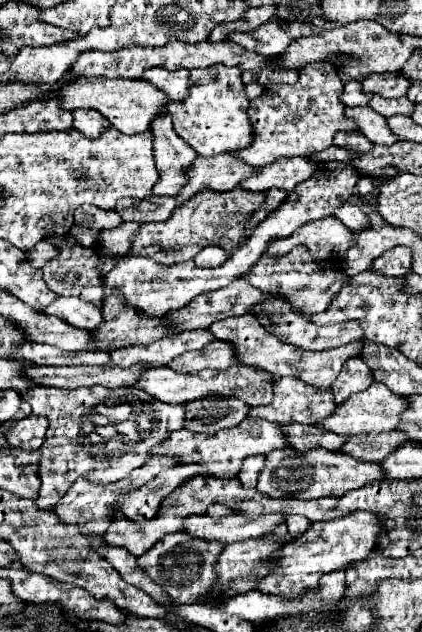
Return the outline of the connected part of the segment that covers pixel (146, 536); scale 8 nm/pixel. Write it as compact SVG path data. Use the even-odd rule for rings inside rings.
M195 476L187 482L183 482L181 486L177 486L171 496L165 498L165 502L161 504L157 516L145 520L145 522L135 522L125 518L123 514L117 514L111 520L109 530L105 532L105 542L109 542L109 546L123 546L127 548L133 556L141 556L145 554L145 550L149 550L149 546L153 546L153 542L159 542L165 534L169 532L183 532L183 522L185 518L189 518L191 514L205 514L205 508L209 508L211 504L219 502L225 504L229 508L235 508L237 512L245 514L245 516L257 516L257 514L269 514L269 512L283 512L283 514L301 514L307 516L311 522L325 522L325 520L333 520L333 518L341 518L345 516L345 512L341 512L337 508L337 502L341 500L341 496L323 496L317 500L297 500L297 498L269 498L265 494L261 494L257 488L243 488L241 482L235 478L213 478L213 476Z

